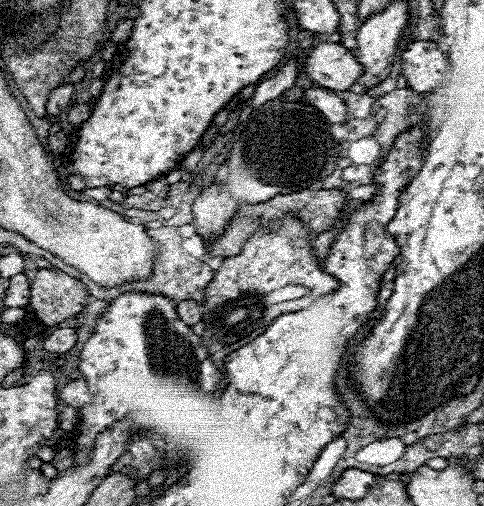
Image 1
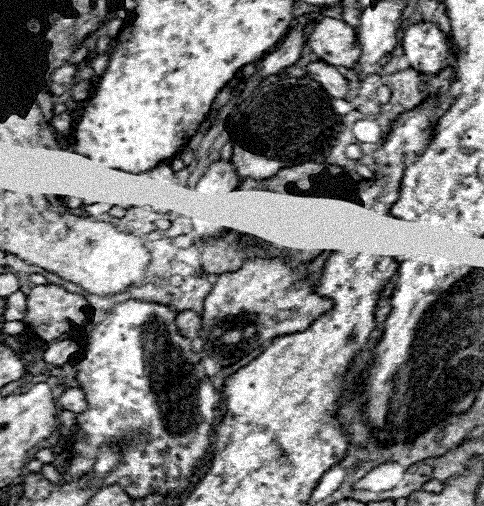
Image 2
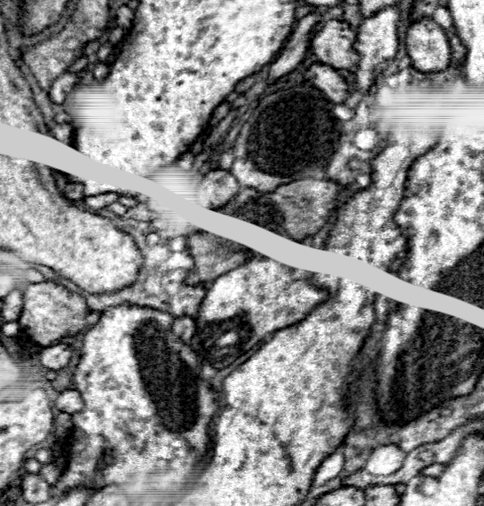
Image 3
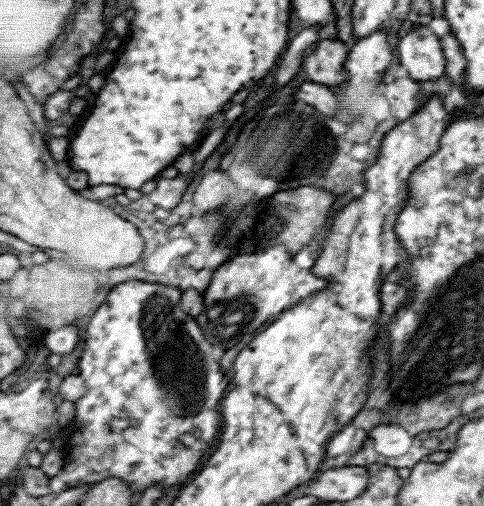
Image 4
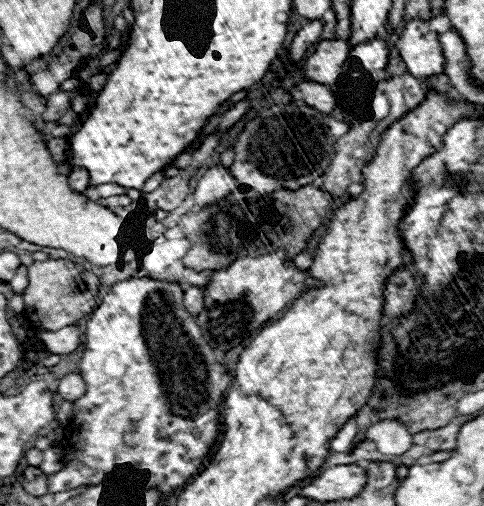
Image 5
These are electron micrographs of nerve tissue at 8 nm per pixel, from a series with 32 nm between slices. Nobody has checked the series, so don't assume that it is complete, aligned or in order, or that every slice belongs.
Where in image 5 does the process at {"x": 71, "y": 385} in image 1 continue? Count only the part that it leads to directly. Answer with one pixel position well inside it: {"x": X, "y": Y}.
{"x": 72, "y": 387}

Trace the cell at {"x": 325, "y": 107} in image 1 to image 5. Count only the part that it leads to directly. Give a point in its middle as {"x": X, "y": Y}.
{"x": 318, "y": 95}

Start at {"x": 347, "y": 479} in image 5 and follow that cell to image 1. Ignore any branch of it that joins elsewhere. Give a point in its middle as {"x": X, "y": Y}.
{"x": 355, "y": 483}

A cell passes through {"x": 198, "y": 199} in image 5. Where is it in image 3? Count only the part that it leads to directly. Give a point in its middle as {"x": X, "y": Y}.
{"x": 219, "y": 187}

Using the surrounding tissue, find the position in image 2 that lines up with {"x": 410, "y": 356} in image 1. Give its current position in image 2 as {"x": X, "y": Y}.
{"x": 407, "y": 376}

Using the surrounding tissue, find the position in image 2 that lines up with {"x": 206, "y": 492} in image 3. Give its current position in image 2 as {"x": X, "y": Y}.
{"x": 208, "y": 502}

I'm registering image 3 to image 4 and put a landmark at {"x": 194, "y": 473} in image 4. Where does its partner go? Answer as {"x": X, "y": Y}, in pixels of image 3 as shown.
{"x": 189, "y": 488}

